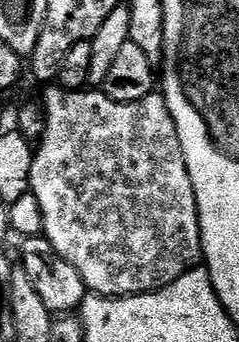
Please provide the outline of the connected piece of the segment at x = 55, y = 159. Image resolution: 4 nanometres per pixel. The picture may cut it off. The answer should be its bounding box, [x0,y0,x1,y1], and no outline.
[30,84,202,298]

